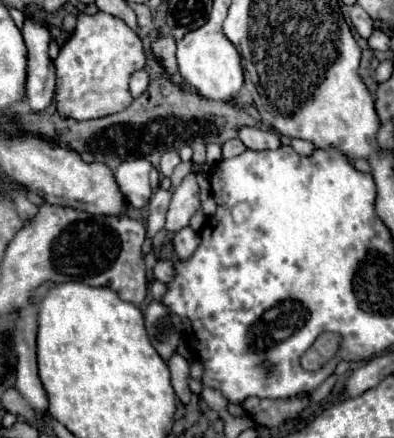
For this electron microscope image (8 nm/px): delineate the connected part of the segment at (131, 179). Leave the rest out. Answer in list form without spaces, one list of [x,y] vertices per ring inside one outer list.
[[[147,159],[125,161],[117,167],[115,179],[127,199],[127,203],[135,209],[141,209],[151,199],[151,185],[149,185],[149,171],[153,165]]]

